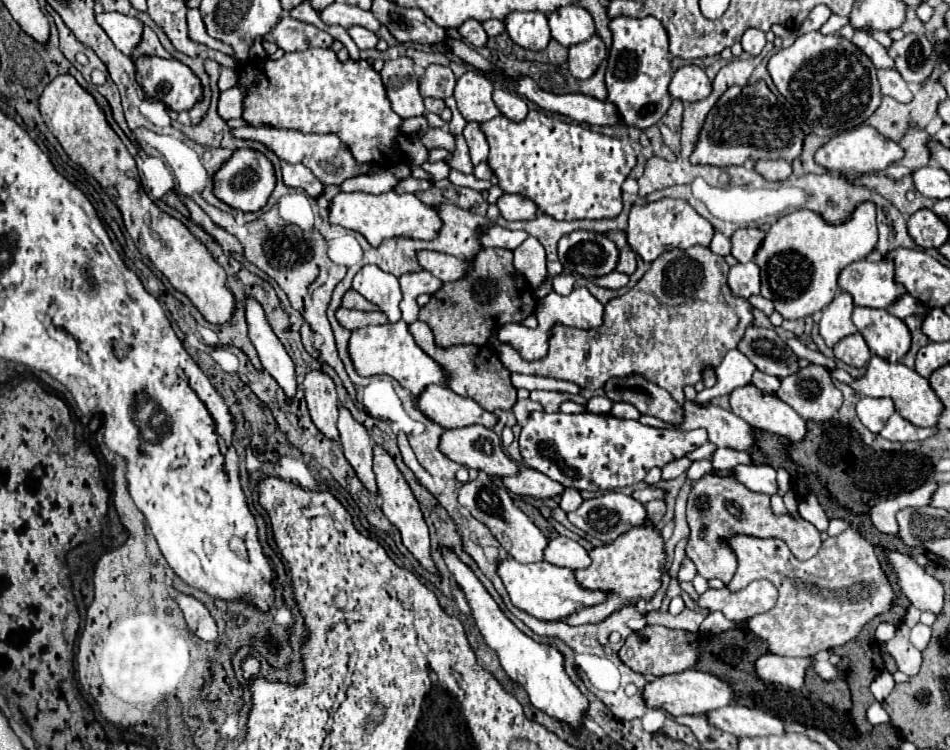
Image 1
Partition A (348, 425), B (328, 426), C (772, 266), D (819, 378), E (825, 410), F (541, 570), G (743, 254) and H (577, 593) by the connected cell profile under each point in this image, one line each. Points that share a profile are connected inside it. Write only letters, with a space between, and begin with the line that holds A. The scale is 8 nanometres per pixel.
A
B
C
D E
F H
G

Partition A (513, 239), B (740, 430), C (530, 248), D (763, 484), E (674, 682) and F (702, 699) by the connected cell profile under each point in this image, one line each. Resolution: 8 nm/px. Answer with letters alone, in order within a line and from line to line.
A
B
C
D
E F

